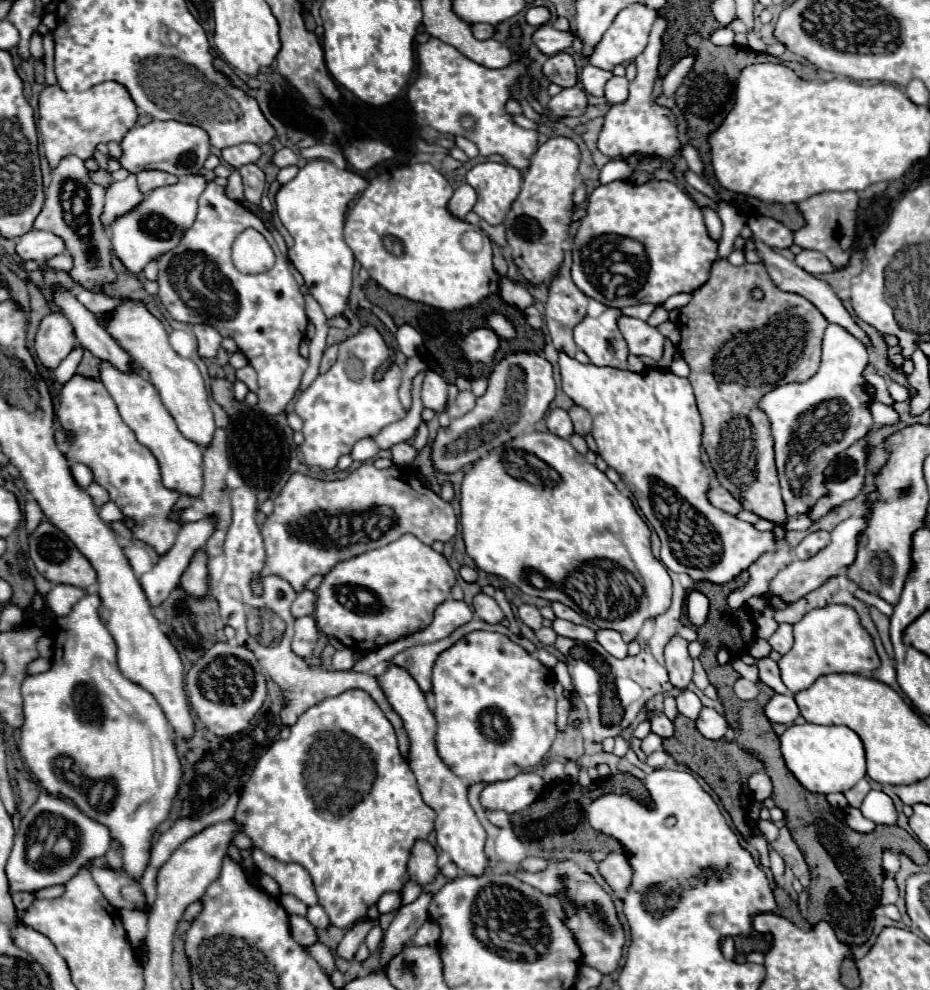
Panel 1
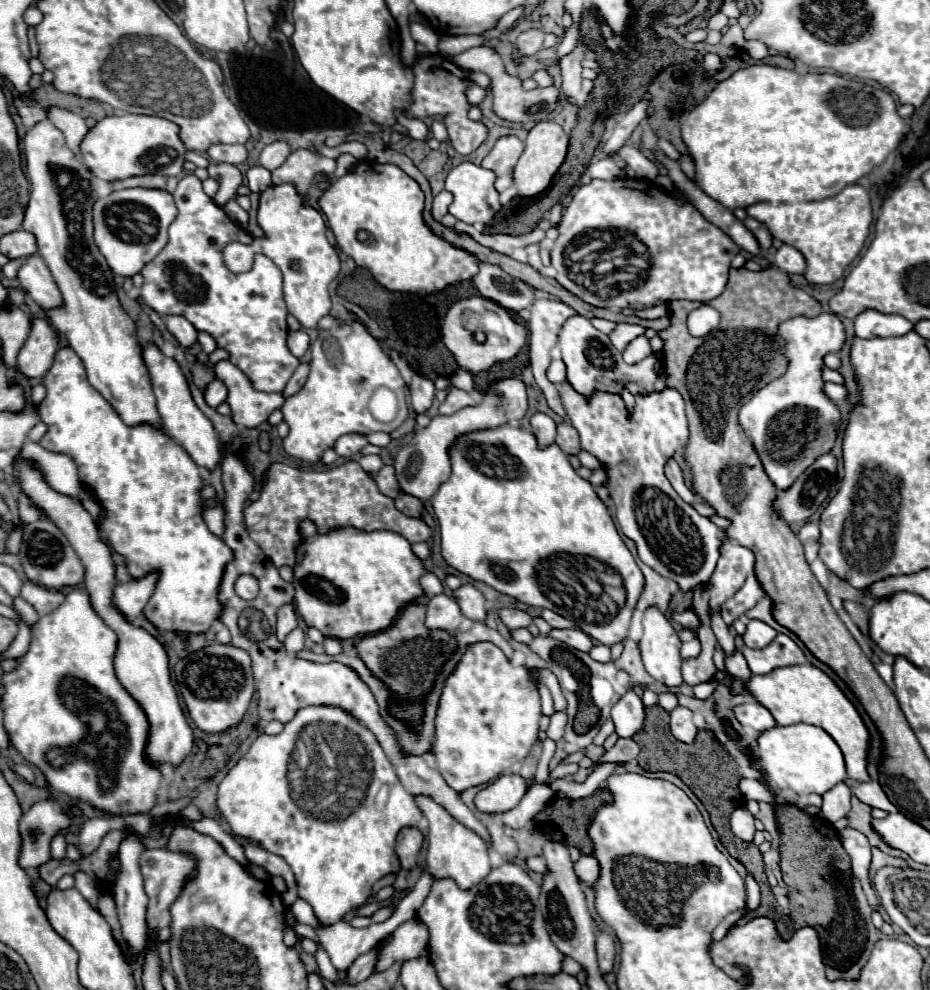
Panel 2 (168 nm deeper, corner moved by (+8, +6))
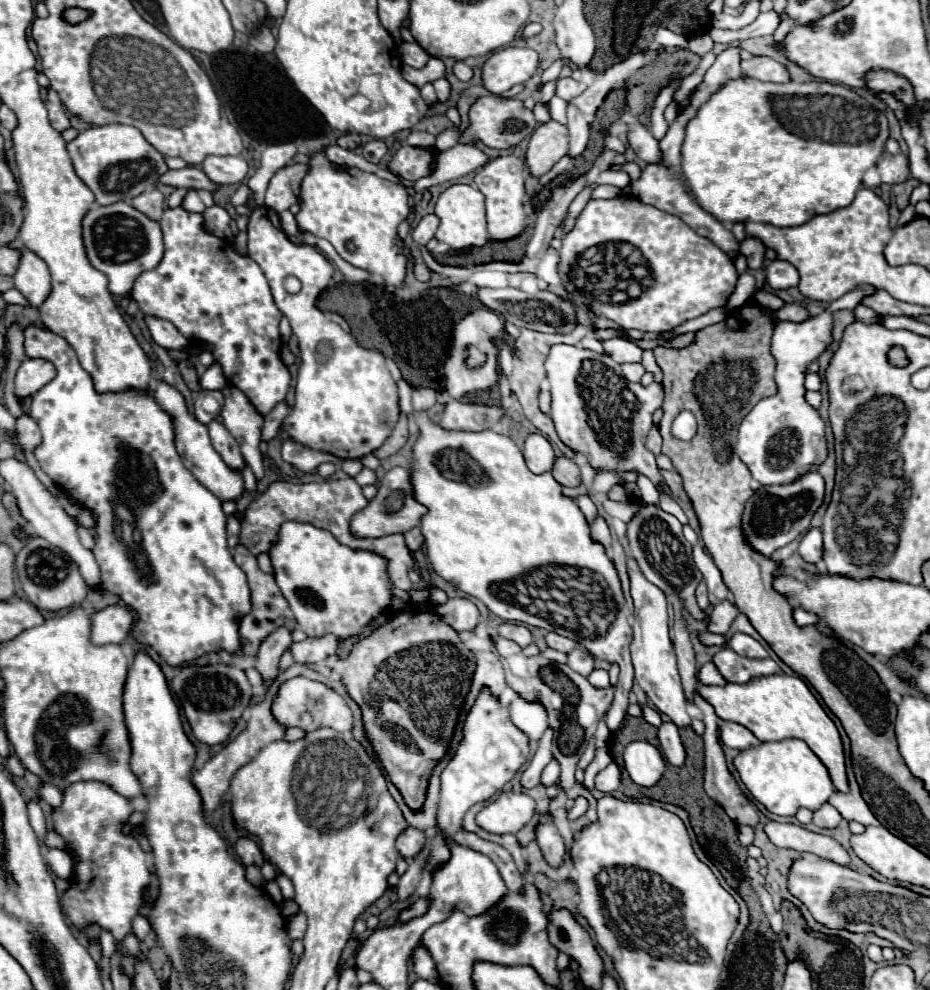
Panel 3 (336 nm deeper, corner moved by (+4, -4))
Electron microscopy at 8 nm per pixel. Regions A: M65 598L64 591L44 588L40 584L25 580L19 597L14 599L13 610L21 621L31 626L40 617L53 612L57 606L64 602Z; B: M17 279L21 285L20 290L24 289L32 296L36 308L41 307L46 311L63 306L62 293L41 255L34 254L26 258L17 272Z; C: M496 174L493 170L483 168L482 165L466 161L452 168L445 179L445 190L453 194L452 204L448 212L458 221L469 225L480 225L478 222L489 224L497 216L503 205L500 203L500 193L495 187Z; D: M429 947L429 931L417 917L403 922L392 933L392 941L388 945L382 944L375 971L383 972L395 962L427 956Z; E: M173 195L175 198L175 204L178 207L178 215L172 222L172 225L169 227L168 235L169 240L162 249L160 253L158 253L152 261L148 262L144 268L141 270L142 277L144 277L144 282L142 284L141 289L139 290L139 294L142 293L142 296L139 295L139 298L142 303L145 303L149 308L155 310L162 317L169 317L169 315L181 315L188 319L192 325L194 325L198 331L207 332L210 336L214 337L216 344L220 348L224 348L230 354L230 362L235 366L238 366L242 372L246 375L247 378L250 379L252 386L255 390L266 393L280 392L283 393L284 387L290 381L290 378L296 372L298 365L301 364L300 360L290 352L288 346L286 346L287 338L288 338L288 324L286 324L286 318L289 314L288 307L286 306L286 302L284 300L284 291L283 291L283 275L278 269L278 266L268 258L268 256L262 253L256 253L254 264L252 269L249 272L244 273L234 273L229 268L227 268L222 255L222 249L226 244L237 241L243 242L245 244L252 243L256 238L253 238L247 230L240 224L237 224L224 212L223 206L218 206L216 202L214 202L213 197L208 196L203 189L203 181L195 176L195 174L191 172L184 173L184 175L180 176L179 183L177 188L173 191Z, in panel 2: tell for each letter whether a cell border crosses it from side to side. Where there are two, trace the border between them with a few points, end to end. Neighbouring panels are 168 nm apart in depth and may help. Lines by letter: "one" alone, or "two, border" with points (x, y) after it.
A: two, border (19, 597), (27, 601), (41, 616)
B: one
C: one
D: one
E: one

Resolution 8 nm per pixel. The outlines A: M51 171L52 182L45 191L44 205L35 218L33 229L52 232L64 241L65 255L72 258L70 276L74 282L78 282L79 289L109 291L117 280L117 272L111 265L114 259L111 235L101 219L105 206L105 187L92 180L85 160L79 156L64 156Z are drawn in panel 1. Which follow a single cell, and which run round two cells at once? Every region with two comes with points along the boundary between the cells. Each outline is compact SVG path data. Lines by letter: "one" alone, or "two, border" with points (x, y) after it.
A: one

